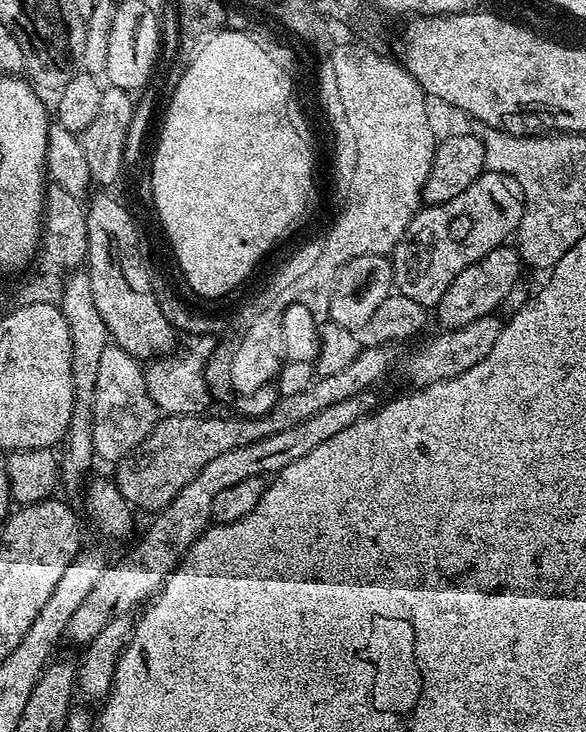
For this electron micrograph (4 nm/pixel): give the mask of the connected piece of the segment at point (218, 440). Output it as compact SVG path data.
M388 346L371 347L361 347L360 353L354 358L354 362L350 363L350 366L346 366L338 374L316 378L312 388L306 389L305 392L292 392L289 396L281 395L277 404L268 413L261 416L227 420L224 416L197 414L194 416L165 415L163 418L157 419L152 427L152 432L145 440L115 465L114 479L122 498L126 498L126 502L132 505L133 509L140 511L141 508L142 511L148 512L147 514L161 512L175 498L178 490L182 490L182 486L186 486L186 482L193 480L204 469L206 462L214 462L214 458L218 458L218 454L226 454L226 450L234 450L238 446L258 442L258 438L270 438L270 434L278 434L290 426L295 426L297 422L306 422L306 418L310 418L310 414L318 414L318 410L323 410L326 406L334 406L334 402L342 402L346 398L354 398L354 394L369 391L380 376L387 374L388 367L392 364L393 352L393 349Z

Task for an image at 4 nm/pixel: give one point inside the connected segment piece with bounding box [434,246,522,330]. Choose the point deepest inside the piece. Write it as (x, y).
(484, 285)

